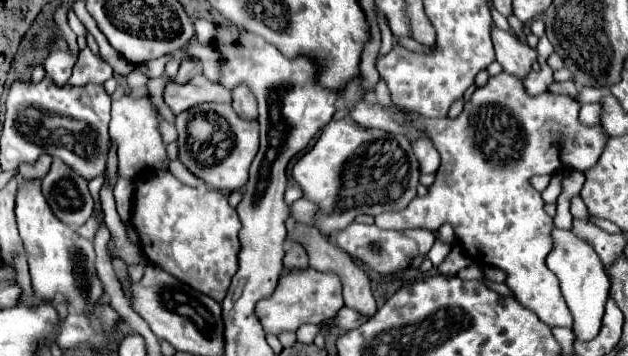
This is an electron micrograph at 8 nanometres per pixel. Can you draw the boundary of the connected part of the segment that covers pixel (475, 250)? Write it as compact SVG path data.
M505 72L489 78L489 82L483 88L477 88L457 120L421 118L417 126L429 134L433 146L441 154L441 166L435 174L437 178L429 188L427 196L415 198L401 212L379 214L375 218L375 224L387 230L407 230L407 228L429 230L449 222L455 234L459 236L459 240L465 244L463 248L473 260L493 264L507 274L505 284L523 306L529 306L549 328L553 326L569 328L573 324L573 318L559 292L559 280L545 266L545 258L553 252L553 238L551 238L553 218L547 216L541 193L531 188L529 178L535 174L553 174L559 168L563 170L569 168L579 172L593 168L605 146L607 136L603 128L583 126L579 122L579 104L573 98L553 96L549 92L531 98L527 96L525 86L519 80Z

